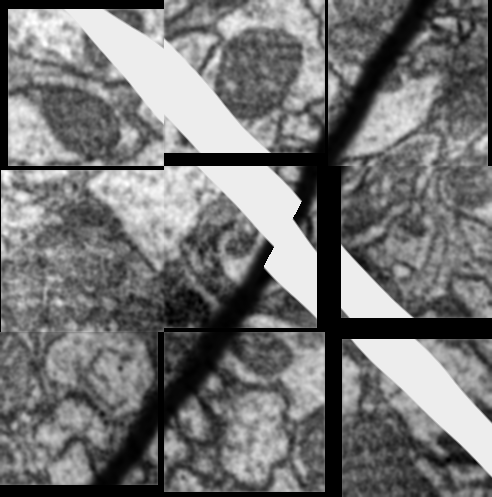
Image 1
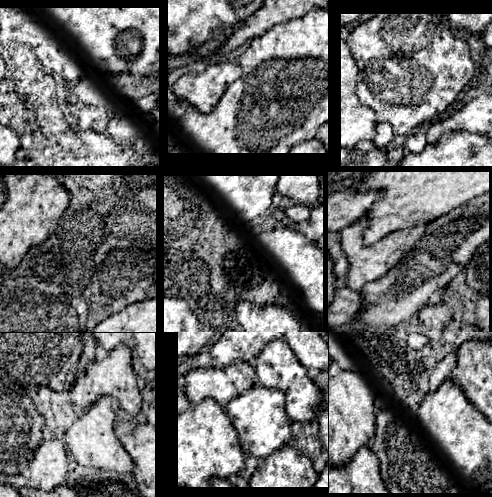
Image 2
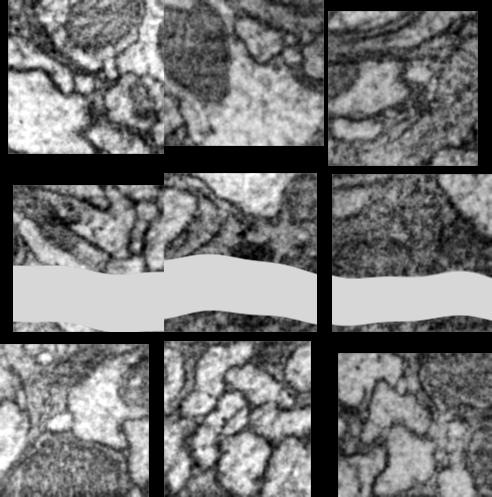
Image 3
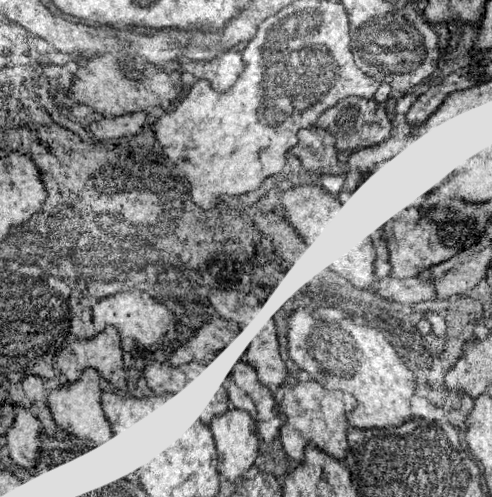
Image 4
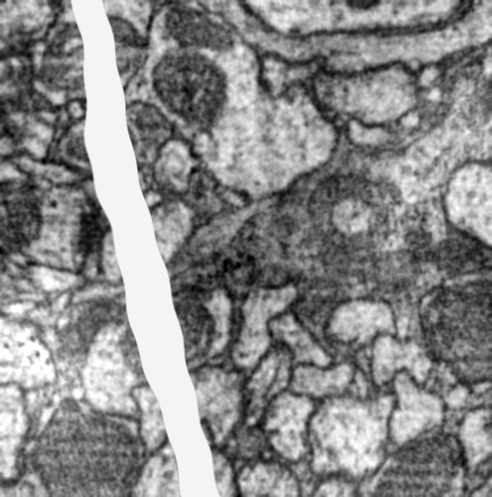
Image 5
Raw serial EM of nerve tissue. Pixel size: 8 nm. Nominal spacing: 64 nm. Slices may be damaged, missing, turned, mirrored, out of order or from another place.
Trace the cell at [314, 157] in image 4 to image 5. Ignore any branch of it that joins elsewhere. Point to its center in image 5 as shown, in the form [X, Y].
[172, 168]

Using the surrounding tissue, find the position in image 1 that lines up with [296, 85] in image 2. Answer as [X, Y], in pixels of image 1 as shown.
[275, 58]

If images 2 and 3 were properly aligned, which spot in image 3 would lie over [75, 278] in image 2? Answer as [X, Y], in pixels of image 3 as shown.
[427, 264]

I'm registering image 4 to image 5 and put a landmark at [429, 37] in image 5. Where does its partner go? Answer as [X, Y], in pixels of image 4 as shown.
[79, 29]

